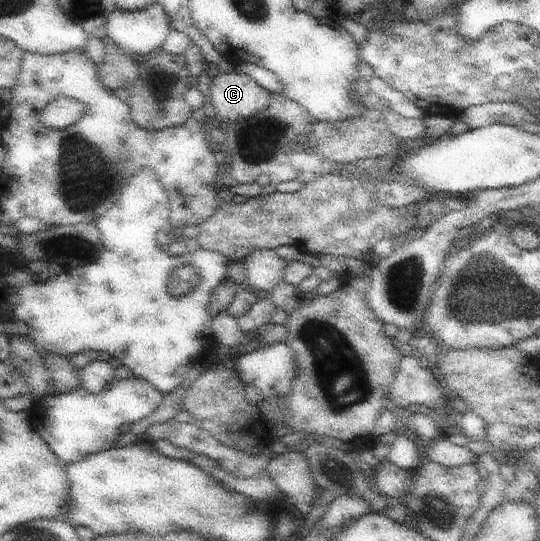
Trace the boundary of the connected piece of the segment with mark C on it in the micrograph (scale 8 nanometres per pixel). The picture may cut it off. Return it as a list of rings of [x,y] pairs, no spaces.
[[[221,71],[212,79],[210,91],[216,114],[224,121],[242,121],[270,107],[272,95],[260,87],[250,75]]]

